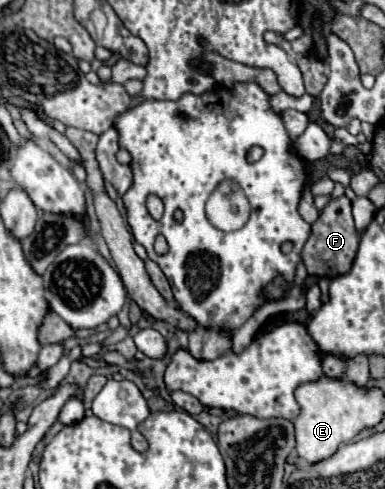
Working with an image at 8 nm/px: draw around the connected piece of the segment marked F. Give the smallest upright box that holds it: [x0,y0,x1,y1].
[302,196,358,278]

